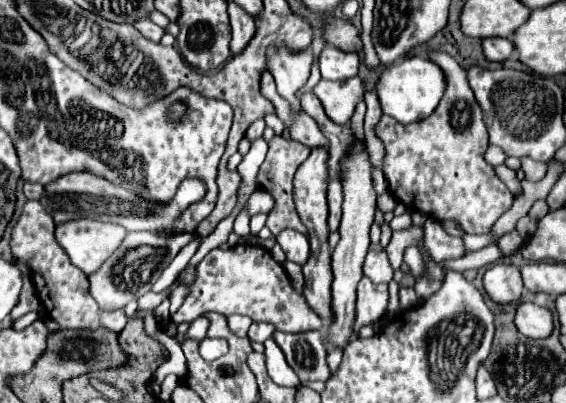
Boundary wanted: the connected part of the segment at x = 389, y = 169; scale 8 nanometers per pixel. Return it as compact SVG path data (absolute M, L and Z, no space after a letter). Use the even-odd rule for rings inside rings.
M428 50L426 58L436 62L446 76L444 98L428 118L408 126L390 116L380 118L374 130L386 150L382 172L394 198L410 210L426 212L440 222L452 218L460 222L466 234L488 234L494 222L512 206L514 196L498 178L494 166L484 160L488 132L482 110L468 86L466 70L440 50Z

